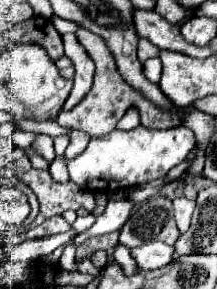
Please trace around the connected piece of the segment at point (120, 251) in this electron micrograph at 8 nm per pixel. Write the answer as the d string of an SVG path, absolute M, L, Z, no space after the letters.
M117 243L115 245L115 251L113 251L113 259L119 263L119 265L123 265L123 269L129 273L135 273L137 271L137 263L133 261L133 257L131 257L131 251L125 247L125 245L121 245L121 243Z

